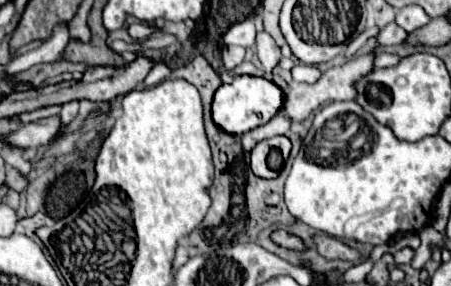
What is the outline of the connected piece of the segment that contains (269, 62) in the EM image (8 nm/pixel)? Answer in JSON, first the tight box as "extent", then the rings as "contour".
{"extent":[257,33,281,75],"contour":[[[257,33],[257,55],[259,55],[259,61],[265,69],[265,73],[269,75],[281,61],[281,49],[277,47],[277,43],[265,33]]]}

